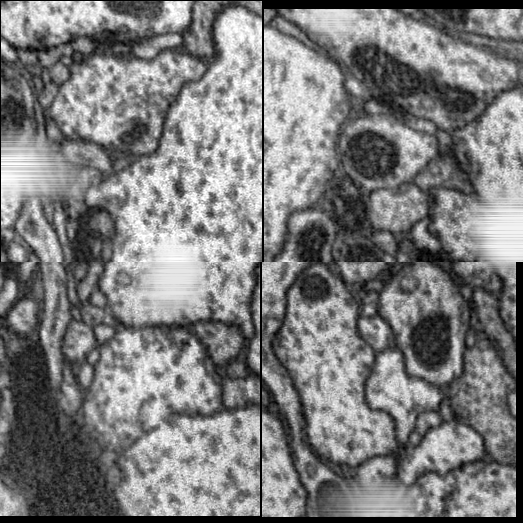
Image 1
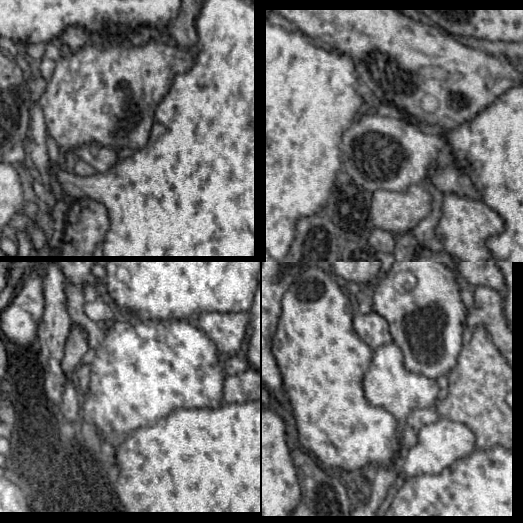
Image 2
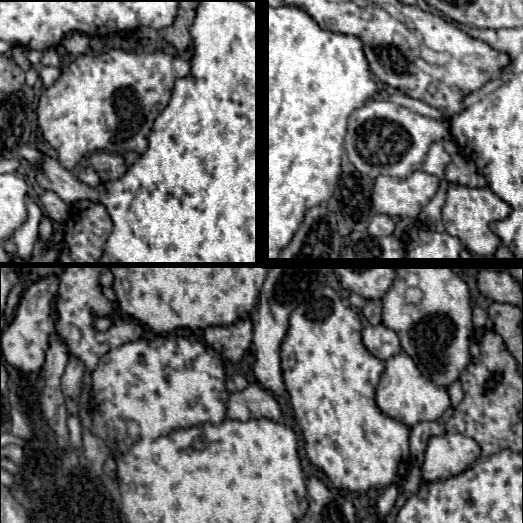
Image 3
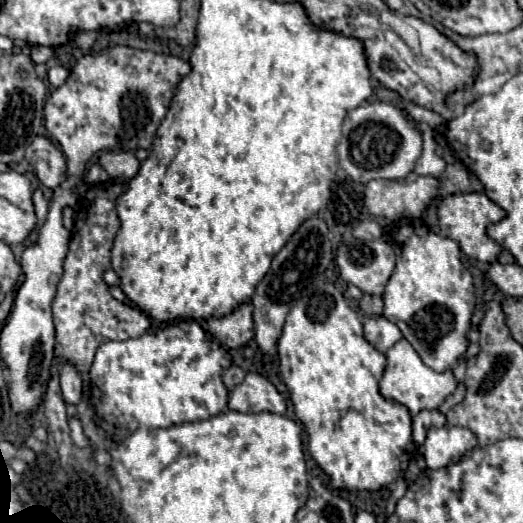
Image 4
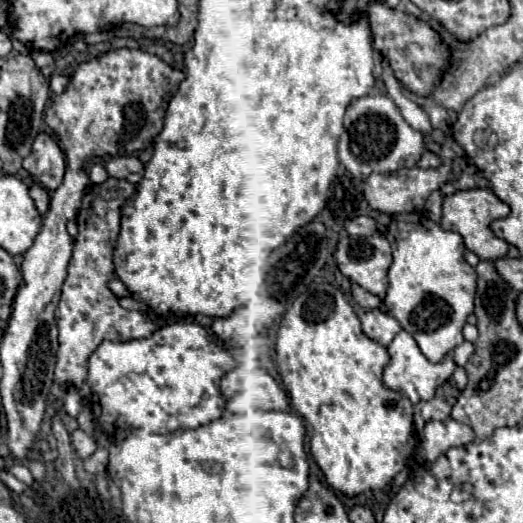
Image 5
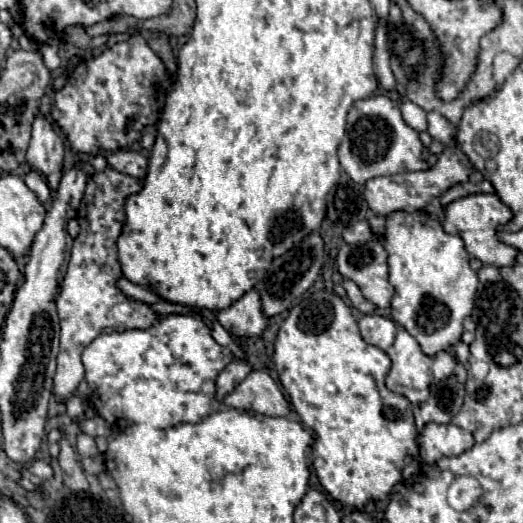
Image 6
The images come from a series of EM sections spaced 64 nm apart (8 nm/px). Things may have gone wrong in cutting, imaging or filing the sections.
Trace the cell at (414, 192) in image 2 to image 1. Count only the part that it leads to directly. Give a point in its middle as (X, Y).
(390, 210)

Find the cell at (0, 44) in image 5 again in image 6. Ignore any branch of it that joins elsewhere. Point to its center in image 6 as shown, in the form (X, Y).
(2, 33)

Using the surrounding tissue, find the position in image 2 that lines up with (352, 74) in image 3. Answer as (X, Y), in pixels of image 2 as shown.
(349, 88)

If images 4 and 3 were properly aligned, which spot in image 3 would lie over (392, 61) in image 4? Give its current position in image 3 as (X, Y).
(399, 57)

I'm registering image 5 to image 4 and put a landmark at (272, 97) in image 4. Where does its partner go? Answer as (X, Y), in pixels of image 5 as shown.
(272, 92)

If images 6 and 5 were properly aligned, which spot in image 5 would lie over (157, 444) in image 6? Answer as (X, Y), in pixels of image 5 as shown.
(157, 449)

